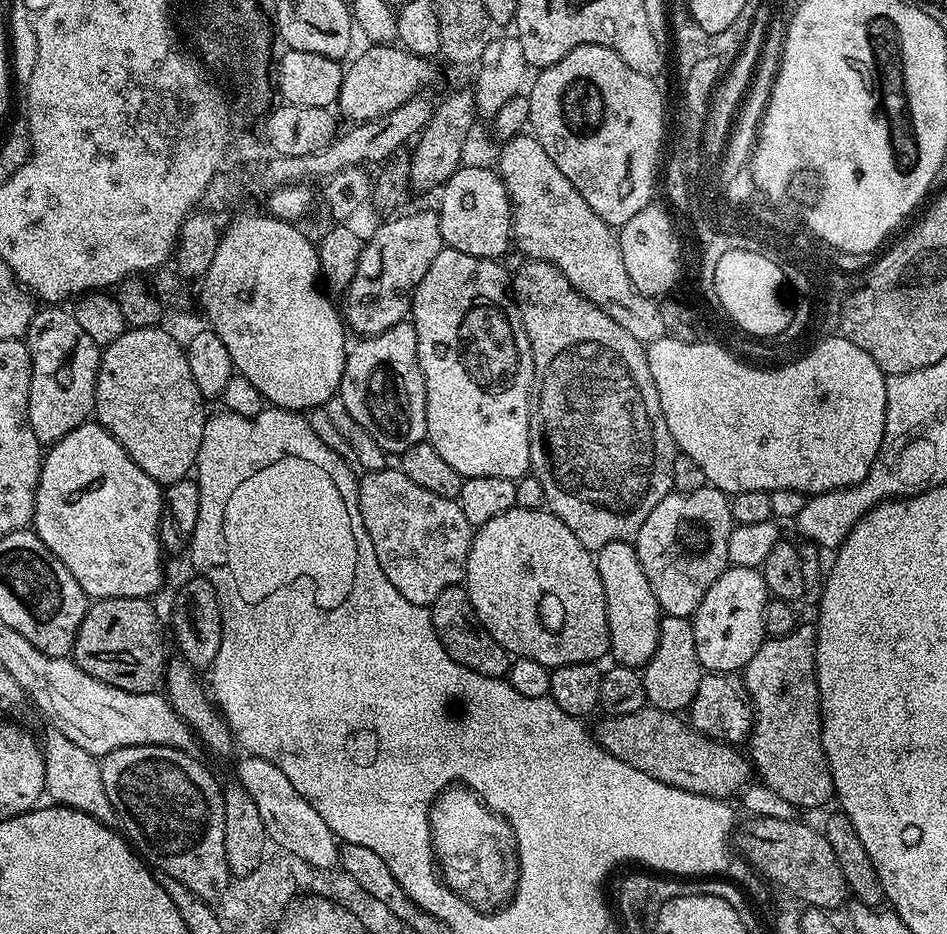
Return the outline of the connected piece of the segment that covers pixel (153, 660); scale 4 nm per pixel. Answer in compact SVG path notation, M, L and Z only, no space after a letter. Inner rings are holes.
M105 596L91 601L82 618L82 626L78 626L78 634L74 638L70 656L78 667L86 670L94 678L106 682L110 686L118 686L118 690L127 692L155 692L161 687L166 655L164 656L164 636L160 633L160 616L152 609L153 601L148 598L122 598L121 596Z

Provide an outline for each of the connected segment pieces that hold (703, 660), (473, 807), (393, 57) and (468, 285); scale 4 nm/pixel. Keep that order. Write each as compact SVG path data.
M729 566L706 590L706 598L698 606L692 620L694 642L698 646L698 662L704 672L739 673L758 654L766 639L764 608L770 593L763 575L754 568Z
M463 786L445 788L432 804L428 821L434 859L448 889L481 912L503 908L520 883L520 857L508 821Z
M372 44L365 52L358 52L351 57L352 65L344 68L338 101L339 115L348 122L377 120L382 114L390 114L390 110L398 110L407 100L421 95L432 80L433 61L427 56L416 56L392 44Z
M443 248L430 262L430 270L426 270L426 278L418 282L418 286L412 292L410 301L410 323L414 326L418 338L418 362L422 366L422 374L426 382L426 437L427 443L442 454L442 459L454 466L458 474L465 478L510 478L521 480L529 475L532 463L530 462L530 438L528 437L528 415L532 409L534 385L534 358L530 350L530 338L526 338L526 330L522 326L522 318L518 314L516 304L512 301L510 291L510 272L503 268L500 260L487 260L486 258L474 258L470 254L462 254L453 248Z

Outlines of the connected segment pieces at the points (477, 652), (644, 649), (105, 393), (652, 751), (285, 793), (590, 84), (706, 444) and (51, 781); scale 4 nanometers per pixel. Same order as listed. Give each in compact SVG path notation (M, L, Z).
M452 584L430 605L434 630L450 658L466 670L474 670L474 674L482 674L486 678L504 678L509 675L510 653L487 632L476 616L474 606L470 602L467 587Z
M627 540L610 542L595 553L594 559L606 594L611 659L616 659L613 661L625 668L643 669L654 650L658 650L662 613L654 598L654 590L650 590L650 582L646 582L646 570L642 570L642 562L638 562L635 543Z
M129 327L124 331L113 344L107 345L101 351L100 365L98 366L98 378L96 379L96 411L95 419L101 426L109 432L115 440L118 441L126 450L126 454L130 454L130 458L144 471L150 478L154 478L157 484L167 486L185 479L196 467L196 455L202 446L202 430L206 419L206 411L204 412L205 397L201 396L198 386L194 386L194 378L190 375L190 362L188 361L188 353L168 332L163 332L163 327L155 328L134 328Z
M645 706L634 714L608 716L605 724L594 728L594 735L614 758L622 758L634 770L642 770L642 774L650 774L650 778L658 778L666 786L678 786L703 796L735 797L749 783L749 757L739 747L703 736L691 723L680 719L675 712Z
M245 755L244 761L236 768L235 779L258 802L258 814L262 818L262 826L268 831L268 839L277 844L284 852L298 852L304 859L314 865L333 865L340 862L341 841L322 822L322 814L294 790L294 786L286 779L286 774L274 766L274 762L266 762L266 758Z
M593 44L578 46L574 50L570 50L570 54L566 54L566 58L562 58L549 68L539 69L535 75L536 81L531 81L526 92L530 102L528 122L531 135L536 137L542 150L546 150L546 154L550 154L550 158L554 158L554 166L558 166L558 170L562 170L562 174L566 174L566 178L570 178L570 182L578 190L578 194L582 194L582 198L586 198L586 206L590 206L590 210L594 210L594 214L598 214L598 218L605 220L609 226L623 226L626 222L630 222L630 218L634 218L634 214L638 214L638 210L642 210L644 206L653 201L650 196L652 165L653 157L656 156L657 141L660 138L660 98L656 95L656 88L649 84L649 79L645 79L645 75L636 76L635 72L628 71L628 65L621 64L621 58L618 58L618 54L614 54L614 50Z
M670 335L659 336L658 339L651 341L647 345L646 351L648 353L648 365L650 366L650 374L654 378L654 386L660 395L660 405L662 406L662 414L666 418L666 426L670 426L670 434L674 438L677 449L683 455L694 458L694 462L698 462L698 466L702 469L702 474L706 474L708 484L711 487L717 488L719 492L725 494L735 494L737 492L745 492L746 490L762 490L766 493L774 491L796 491L803 494L815 494L818 492L829 492L830 490L838 490L839 488L849 488L858 482L862 482L862 478L866 478L866 474L870 474L870 466L874 466L874 458L878 458L878 450L882 446L882 438L884 437L884 427L886 426L886 374L878 366L878 362L874 362L874 358L870 358L870 354L866 354L866 350L858 350L858 346L854 346L854 342L847 341L846 338L830 337L828 339L821 339L819 342L813 343L811 347L805 351L804 359L800 360L800 364L796 367L769 367L765 370L763 367L752 368L752 364L745 362L740 368L736 368L734 361L729 360L726 351L718 352L715 346L691 344L690 342L682 342L675 340Z
M49 729L48 734L42 738L43 764L46 770L44 779L45 793L51 796L61 807L76 809L79 812L90 814L91 817L108 827L117 823L116 811L110 805L102 783L102 772L99 759L89 754L66 738L60 731Z

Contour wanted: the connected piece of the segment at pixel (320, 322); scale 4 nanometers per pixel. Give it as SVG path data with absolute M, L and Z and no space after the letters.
M264 210L234 217L221 231L214 262L210 262L208 275L203 277L200 304L208 319L207 327L222 338L233 369L250 378L269 405L307 410L327 405L339 393L346 355L346 325L337 305L335 308L327 300L322 287L317 245L313 241L311 244L296 228L293 221L279 220Z

